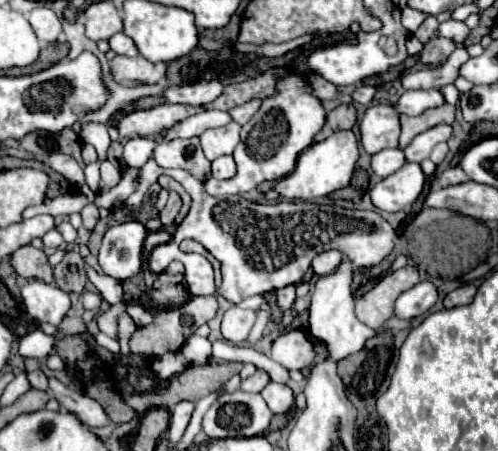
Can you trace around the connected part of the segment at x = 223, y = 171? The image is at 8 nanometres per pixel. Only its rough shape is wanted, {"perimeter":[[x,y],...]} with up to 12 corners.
{"perimeter":[[230,155],[212,161],[212,177],[232,179],[236,163]]}

